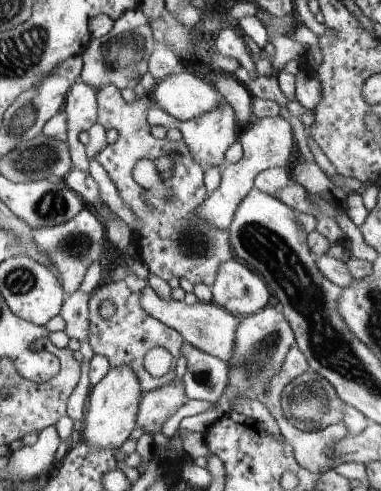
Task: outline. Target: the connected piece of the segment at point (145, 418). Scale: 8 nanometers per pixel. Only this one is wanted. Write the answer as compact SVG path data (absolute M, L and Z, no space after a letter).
M182 356L178 358L178 367L176 371L176 381L154 389L143 395L138 407L137 427L143 434L152 433L156 435L162 429L162 425L184 405L188 398L185 391L184 375L187 373L188 359Z

